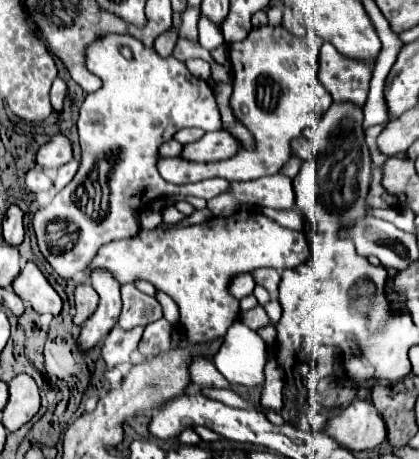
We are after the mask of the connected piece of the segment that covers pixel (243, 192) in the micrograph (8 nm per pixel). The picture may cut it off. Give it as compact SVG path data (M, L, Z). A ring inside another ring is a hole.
M276 173L246 183L232 181L230 191L208 201L208 209L212 211L212 215L228 215L230 211L236 211L238 205L244 203L270 207L276 211L288 211L294 207L292 179Z

